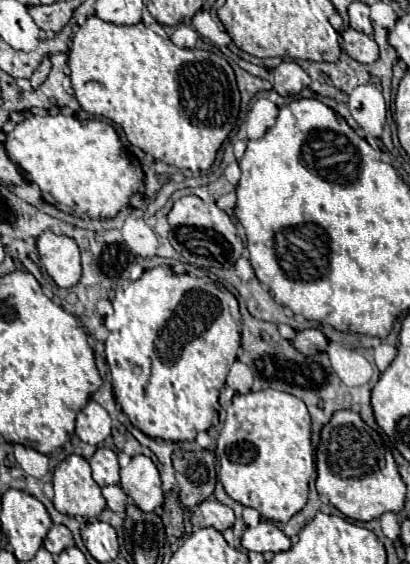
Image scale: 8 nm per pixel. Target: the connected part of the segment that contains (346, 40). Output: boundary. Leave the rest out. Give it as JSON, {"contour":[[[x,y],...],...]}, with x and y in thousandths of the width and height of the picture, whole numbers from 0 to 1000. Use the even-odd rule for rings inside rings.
{"contour":[[[844,50],[832,59],[832,82],[839,82],[839,89],[868,106],[868,110],[888,110],[888,113],[902,113],[902,110],[917,110],[922,106],[922,78],[912,74],[912,67],[893,64],[893,60],[878,60],[873,53],[863,50]]]}

